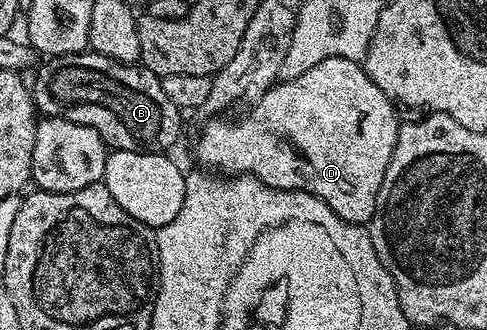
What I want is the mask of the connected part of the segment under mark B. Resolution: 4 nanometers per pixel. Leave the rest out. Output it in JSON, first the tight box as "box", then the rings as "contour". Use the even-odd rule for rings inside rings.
{"box":[31,52,182,152],"contour":[[[82,52],[50,57],[31,78],[33,105],[42,115],[66,118],[95,128],[106,147],[127,152],[172,151],[181,134],[182,111],[171,104],[158,75],[140,64],[116,62],[102,54]]]}

